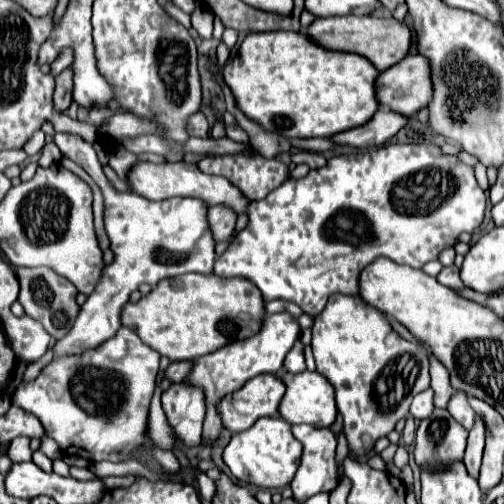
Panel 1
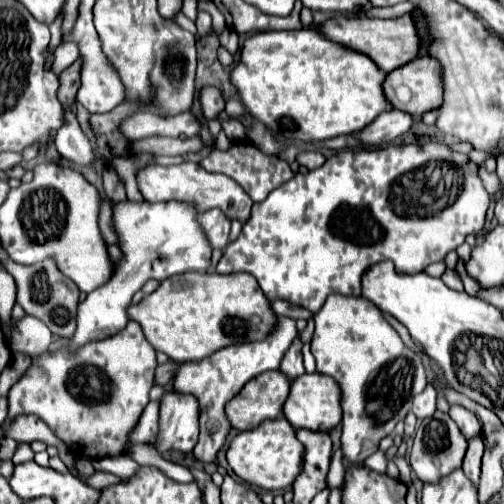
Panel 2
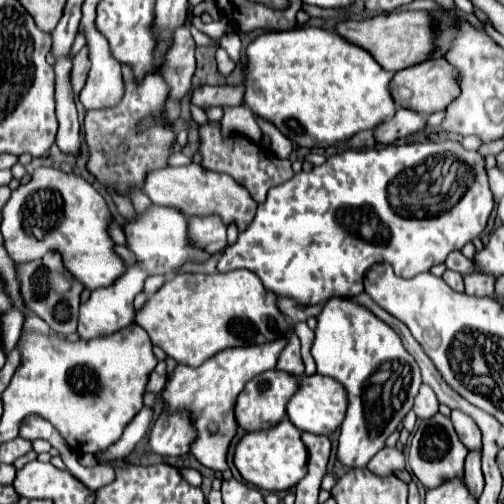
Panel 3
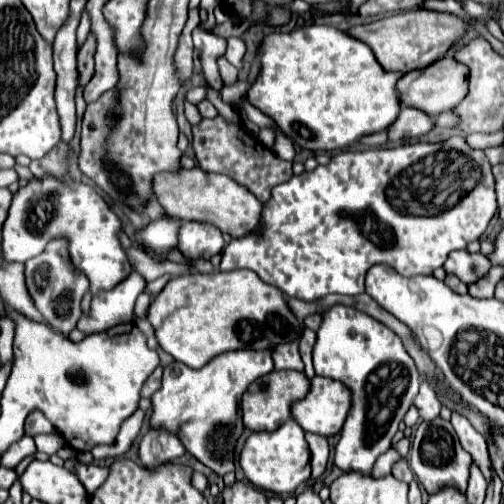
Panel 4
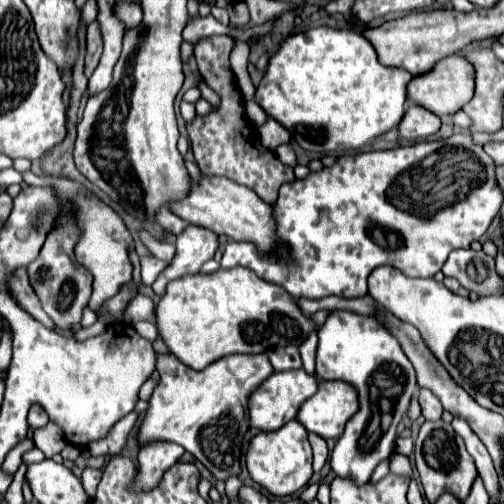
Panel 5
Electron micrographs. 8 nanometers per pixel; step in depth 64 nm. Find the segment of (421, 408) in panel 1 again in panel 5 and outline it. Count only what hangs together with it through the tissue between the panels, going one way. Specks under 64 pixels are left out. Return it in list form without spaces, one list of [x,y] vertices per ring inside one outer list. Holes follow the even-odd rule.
[[[420,388],[418,402],[420,402],[420,408],[422,408],[422,416],[426,420],[440,420],[442,404],[440,404],[440,400],[432,392],[428,392],[426,388]]]

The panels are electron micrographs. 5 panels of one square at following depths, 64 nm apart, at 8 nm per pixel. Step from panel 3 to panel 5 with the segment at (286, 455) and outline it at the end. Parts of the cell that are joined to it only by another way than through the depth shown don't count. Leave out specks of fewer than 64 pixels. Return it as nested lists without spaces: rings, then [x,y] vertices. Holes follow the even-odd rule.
[[[292,420],[274,432],[260,432],[250,440],[246,468],[250,478],[274,496],[290,496],[298,492],[312,478],[312,448],[308,442],[308,432],[298,420]]]

